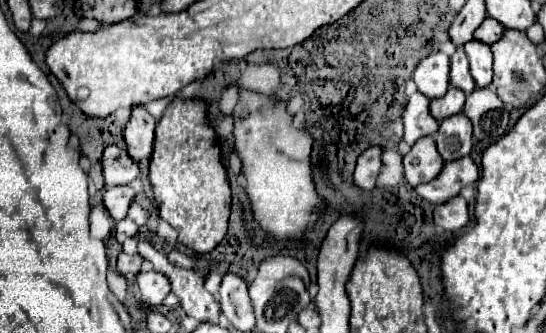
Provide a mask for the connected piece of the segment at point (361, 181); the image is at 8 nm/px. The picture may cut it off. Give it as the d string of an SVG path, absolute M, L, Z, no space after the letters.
M370 147L358 157L356 171L354 171L354 183L362 191L372 191L374 189L376 177L380 173L380 165L382 165L380 155L382 155L380 147Z

